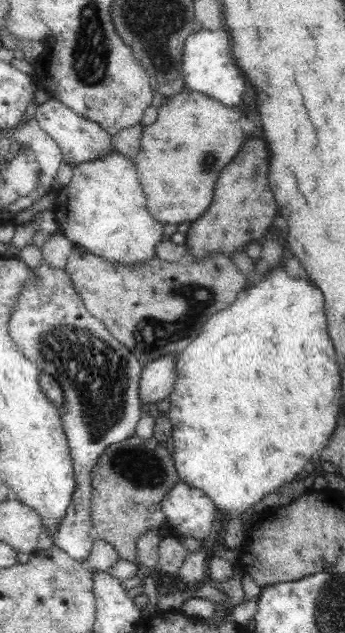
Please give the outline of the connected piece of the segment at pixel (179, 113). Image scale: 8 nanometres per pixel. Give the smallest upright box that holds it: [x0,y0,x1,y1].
[133,88,248,226]

